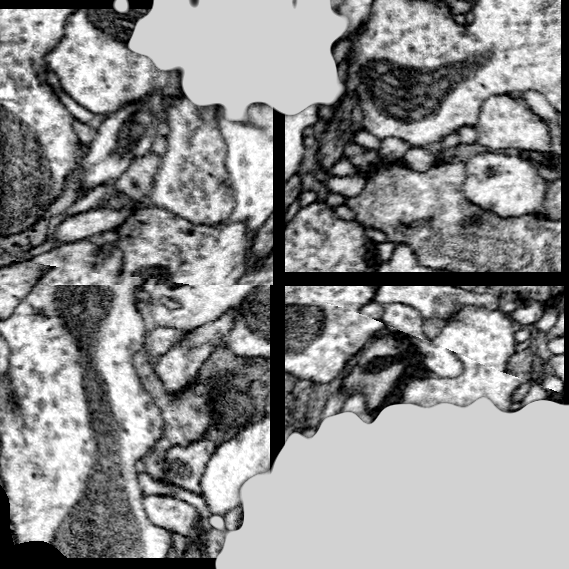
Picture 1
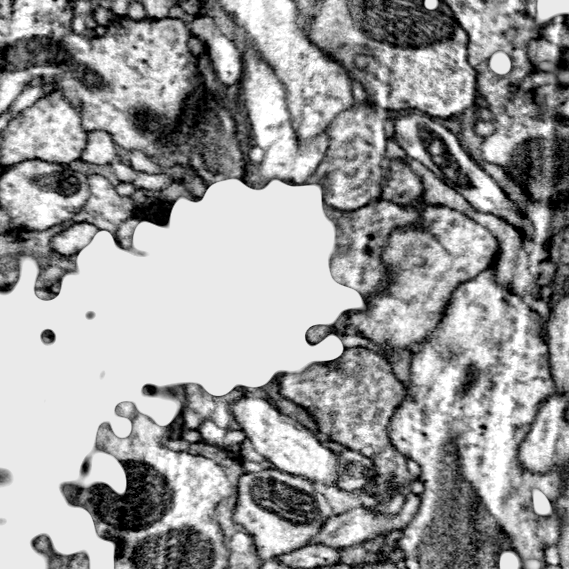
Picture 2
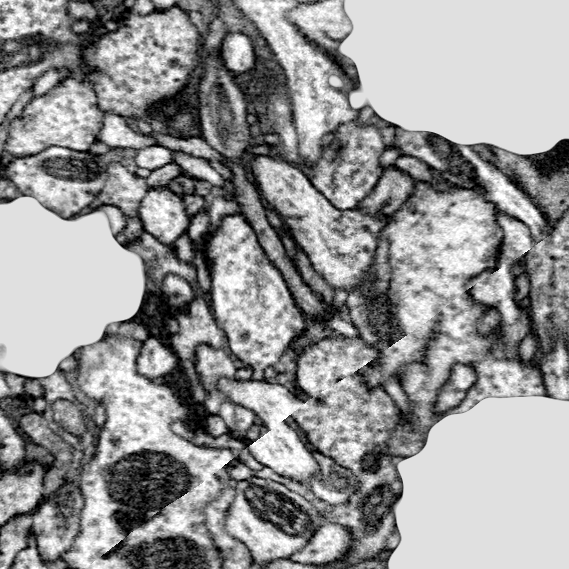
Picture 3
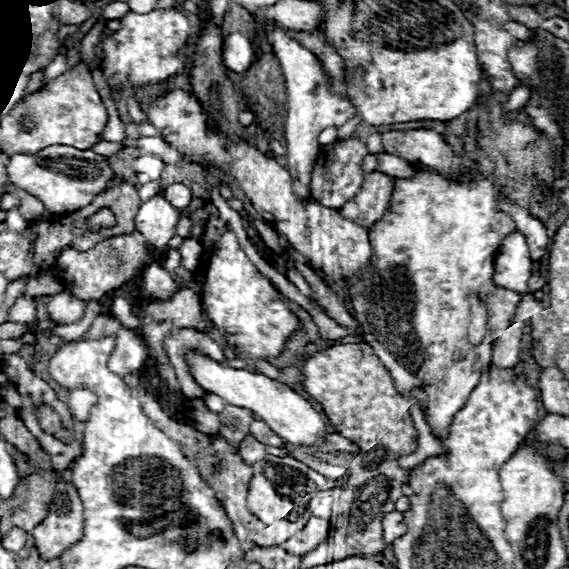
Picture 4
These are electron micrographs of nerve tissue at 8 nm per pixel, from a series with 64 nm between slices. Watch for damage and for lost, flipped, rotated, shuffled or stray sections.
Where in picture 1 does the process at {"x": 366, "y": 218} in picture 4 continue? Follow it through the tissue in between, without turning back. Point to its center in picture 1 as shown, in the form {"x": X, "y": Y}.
{"x": 136, "y": 184}

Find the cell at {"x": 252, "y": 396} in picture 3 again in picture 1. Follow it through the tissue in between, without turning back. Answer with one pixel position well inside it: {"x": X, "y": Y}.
{"x": 238, "y": 470}

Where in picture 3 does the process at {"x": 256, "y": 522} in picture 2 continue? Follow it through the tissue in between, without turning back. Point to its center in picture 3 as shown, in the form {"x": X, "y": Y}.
{"x": 271, "y": 521}

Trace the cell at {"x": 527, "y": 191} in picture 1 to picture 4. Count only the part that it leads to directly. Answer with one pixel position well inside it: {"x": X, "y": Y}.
{"x": 62, "y": 177}

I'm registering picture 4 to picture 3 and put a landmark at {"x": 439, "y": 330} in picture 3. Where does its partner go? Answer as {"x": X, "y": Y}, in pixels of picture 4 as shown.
{"x": 463, "y": 318}

